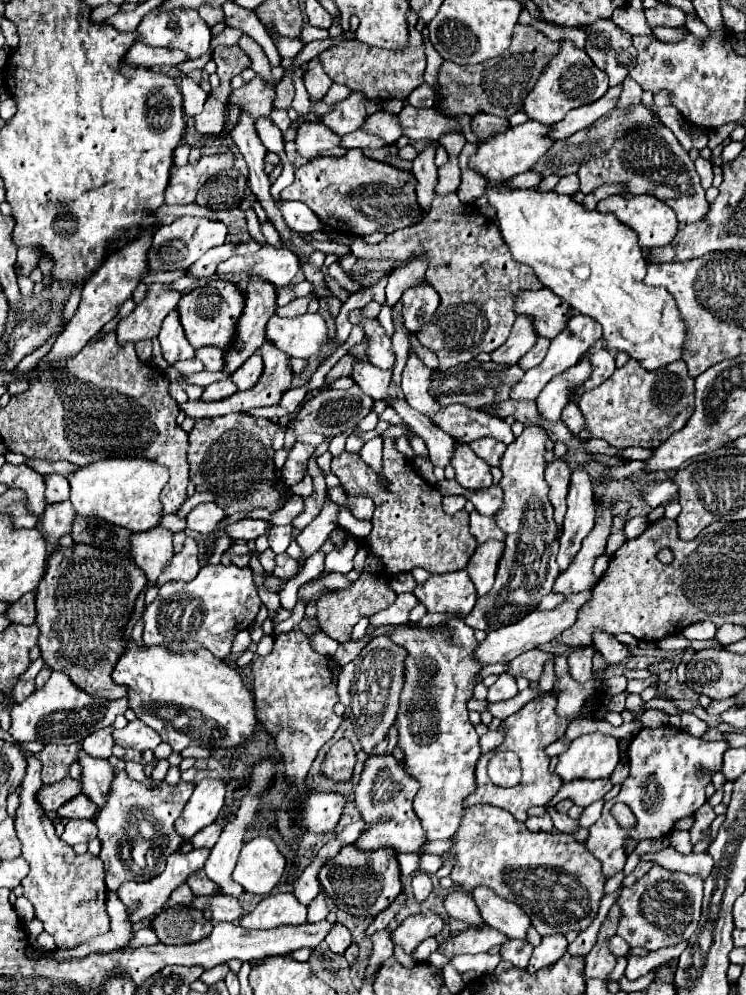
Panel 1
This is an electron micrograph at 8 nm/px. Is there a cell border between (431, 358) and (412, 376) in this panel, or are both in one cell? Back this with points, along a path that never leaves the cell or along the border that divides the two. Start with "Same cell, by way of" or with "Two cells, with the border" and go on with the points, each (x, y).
Two cells, with the border (411, 348), (414, 349), (414, 353), (421, 359), (422, 363), (433, 372)

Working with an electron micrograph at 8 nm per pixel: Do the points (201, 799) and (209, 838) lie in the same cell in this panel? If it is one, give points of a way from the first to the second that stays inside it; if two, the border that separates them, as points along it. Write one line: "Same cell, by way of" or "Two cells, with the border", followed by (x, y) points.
Two cells, with the border (190, 841), (191, 837), (196, 835), (201, 829), (216, 822)

